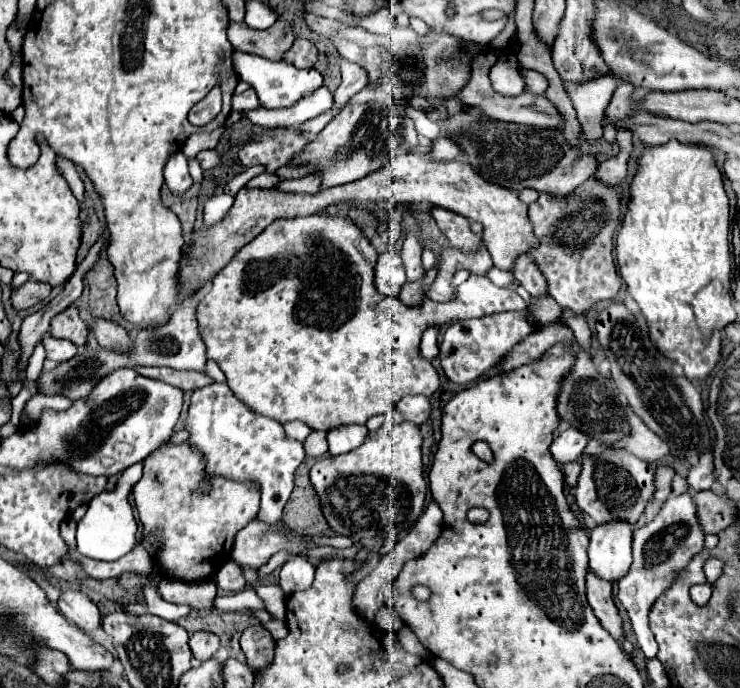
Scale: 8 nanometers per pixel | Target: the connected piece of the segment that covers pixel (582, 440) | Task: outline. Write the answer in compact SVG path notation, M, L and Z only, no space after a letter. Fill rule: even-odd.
M578 428L564 430L554 442L552 442L552 454L556 462L574 462L582 456L582 450L588 444L588 436Z

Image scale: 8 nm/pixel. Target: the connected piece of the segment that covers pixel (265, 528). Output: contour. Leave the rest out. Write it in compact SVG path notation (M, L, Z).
M252 520L236 534L232 558L242 566L260 568L280 548L286 548L288 552L304 552L302 544L286 540L280 532L276 532L274 526L262 524L260 520Z

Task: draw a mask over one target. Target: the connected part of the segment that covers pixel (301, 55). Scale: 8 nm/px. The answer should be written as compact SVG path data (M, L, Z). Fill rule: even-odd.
M298 36L282 60L292 66L298 66L298 68L312 68L318 60L318 48L310 40Z

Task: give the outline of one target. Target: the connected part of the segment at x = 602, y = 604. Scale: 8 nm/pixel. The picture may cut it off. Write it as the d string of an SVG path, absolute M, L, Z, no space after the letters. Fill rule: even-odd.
M588 570L586 572L586 598L596 618L600 620L600 624L610 632L612 638L618 640L624 632L622 632L622 620L612 602L612 584L596 576L592 570Z

